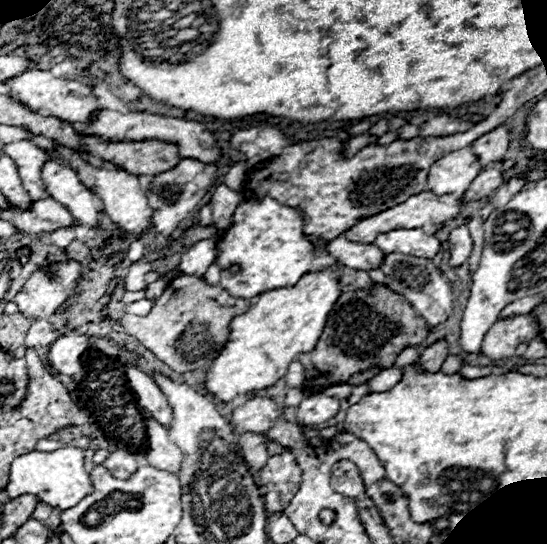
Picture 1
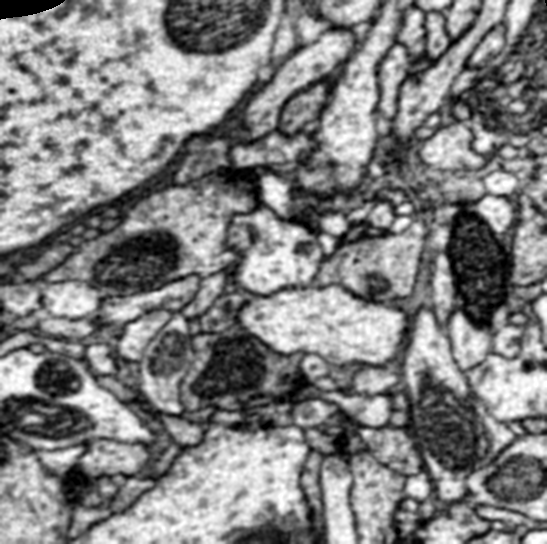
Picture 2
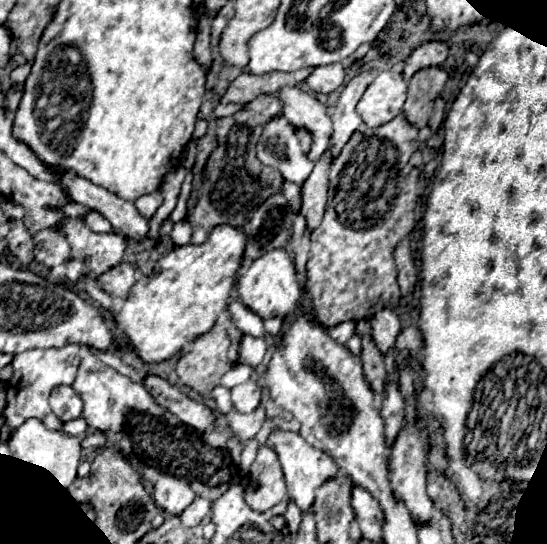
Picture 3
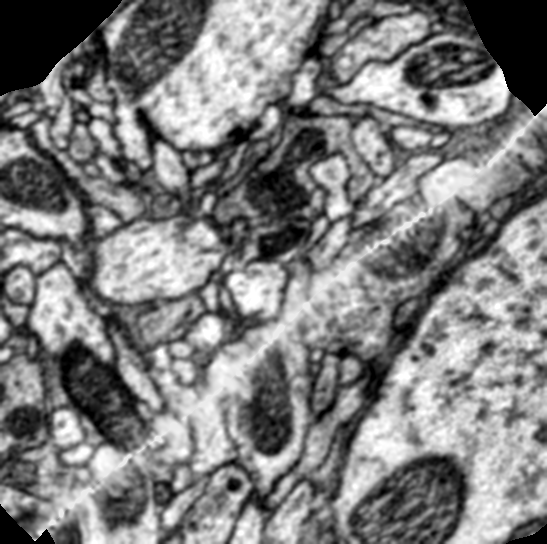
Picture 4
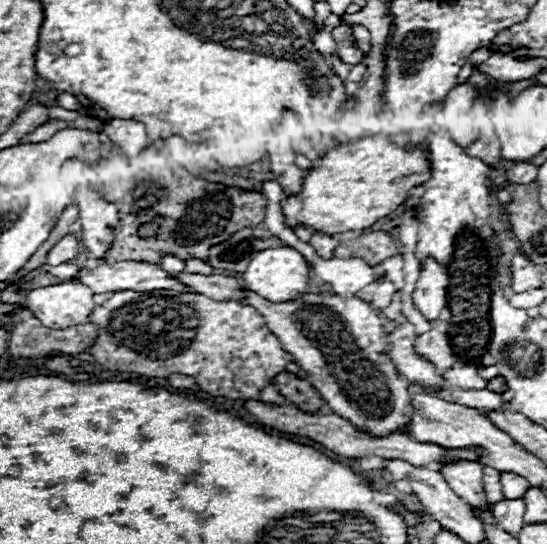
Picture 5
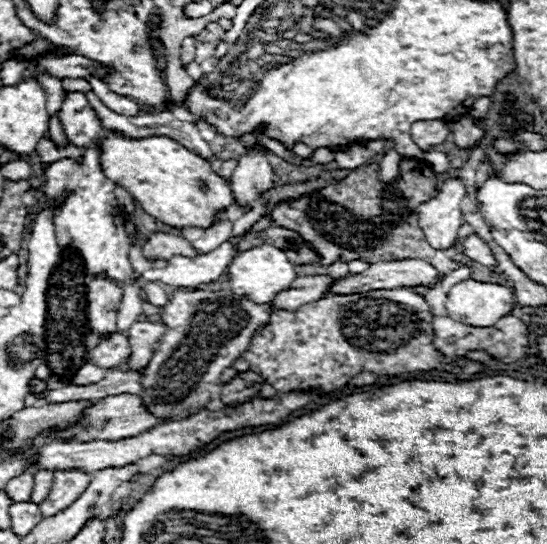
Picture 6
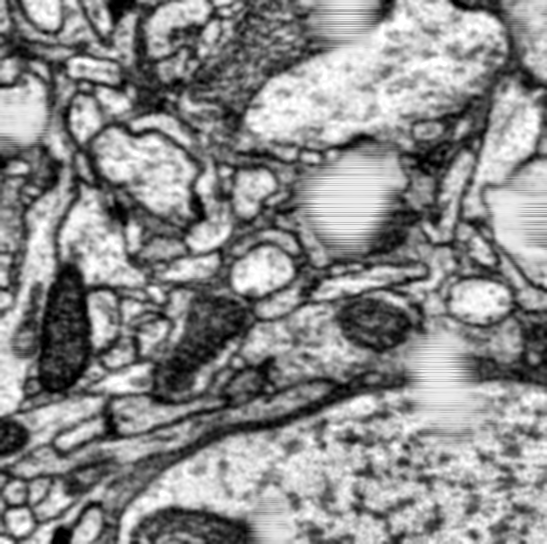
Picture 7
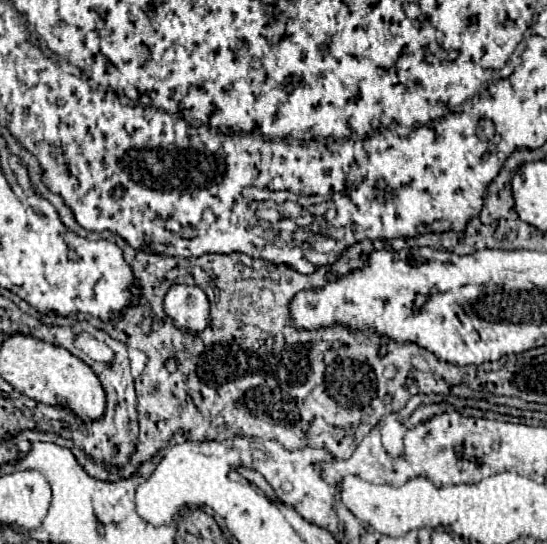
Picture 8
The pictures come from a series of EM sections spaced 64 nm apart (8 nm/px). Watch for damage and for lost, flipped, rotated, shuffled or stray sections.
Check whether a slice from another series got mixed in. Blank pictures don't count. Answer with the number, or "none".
8

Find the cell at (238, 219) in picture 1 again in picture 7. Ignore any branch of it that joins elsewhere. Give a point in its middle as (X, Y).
(267, 269)

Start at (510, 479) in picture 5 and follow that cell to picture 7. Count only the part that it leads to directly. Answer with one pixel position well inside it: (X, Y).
(15, 493)

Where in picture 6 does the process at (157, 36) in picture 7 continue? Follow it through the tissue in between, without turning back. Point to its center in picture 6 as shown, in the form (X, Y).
(204, 8)

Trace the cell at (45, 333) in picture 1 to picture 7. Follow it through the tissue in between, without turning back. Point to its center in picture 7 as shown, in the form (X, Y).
(0, 299)

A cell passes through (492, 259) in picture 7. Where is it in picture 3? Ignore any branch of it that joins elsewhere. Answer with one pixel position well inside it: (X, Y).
(326, 80)

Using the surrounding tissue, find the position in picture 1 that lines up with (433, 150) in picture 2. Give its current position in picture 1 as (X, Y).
(72, 268)

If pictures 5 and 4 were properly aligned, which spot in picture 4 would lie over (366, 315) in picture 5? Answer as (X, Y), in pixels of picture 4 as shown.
(213, 376)

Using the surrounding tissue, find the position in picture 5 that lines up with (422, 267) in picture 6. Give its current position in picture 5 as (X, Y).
(116, 268)

